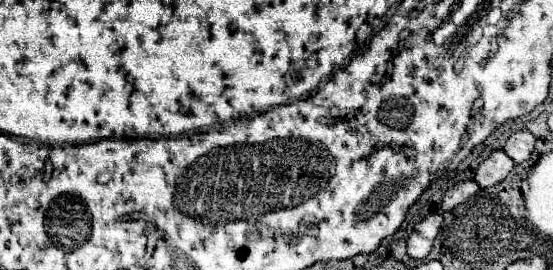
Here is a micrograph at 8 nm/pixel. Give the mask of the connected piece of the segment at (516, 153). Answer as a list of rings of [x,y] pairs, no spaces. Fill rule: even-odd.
[[[515,131],[509,139],[507,139],[507,143],[505,143],[505,147],[503,147],[503,151],[515,161],[515,163],[523,163],[523,161],[527,161],[529,157],[531,157],[531,153],[533,153],[533,149],[535,149],[535,137],[529,133],[529,131]]]

